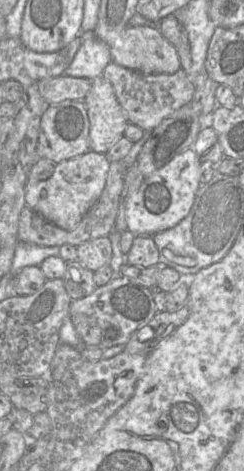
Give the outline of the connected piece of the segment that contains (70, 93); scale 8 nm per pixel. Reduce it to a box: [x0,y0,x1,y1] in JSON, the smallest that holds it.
[38,75,92,105]

